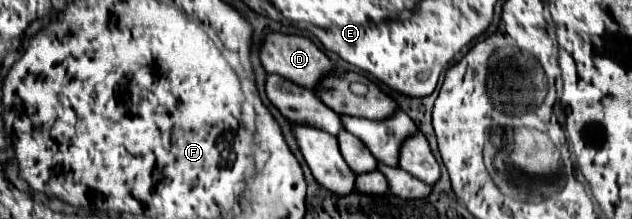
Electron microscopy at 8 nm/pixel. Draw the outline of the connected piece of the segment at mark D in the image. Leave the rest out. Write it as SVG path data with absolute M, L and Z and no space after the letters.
M270 32L260 42L260 62L268 74L280 74L304 88L314 88L324 72L336 70L336 64L332 64L330 58L310 38L280 32Z

